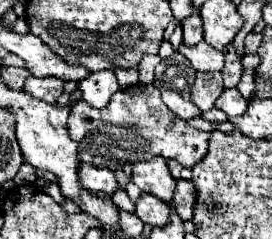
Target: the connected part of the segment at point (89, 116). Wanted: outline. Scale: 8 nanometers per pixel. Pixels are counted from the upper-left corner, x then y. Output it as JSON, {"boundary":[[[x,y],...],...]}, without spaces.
{"boundary":[[[135,84],[115,92],[103,110],[85,106],[81,100],[75,102],[71,108],[71,138],[79,142],[79,156],[83,162],[93,166],[109,166],[115,170],[127,162],[135,164],[163,156],[165,160],[177,160],[181,166],[193,168],[207,154],[209,132],[193,130],[185,120],[171,114],[171,110],[163,106],[155,86]]]}

